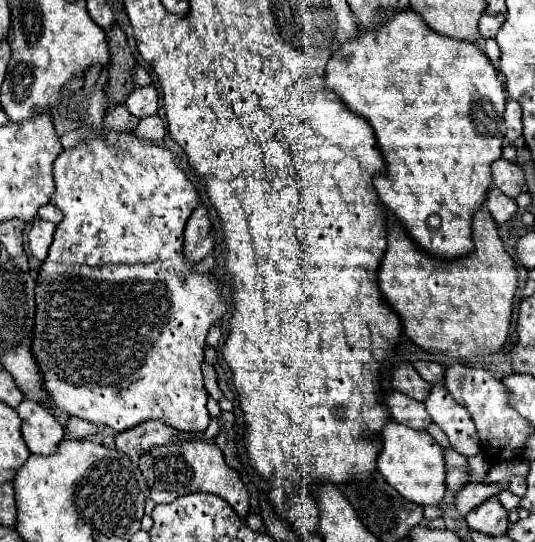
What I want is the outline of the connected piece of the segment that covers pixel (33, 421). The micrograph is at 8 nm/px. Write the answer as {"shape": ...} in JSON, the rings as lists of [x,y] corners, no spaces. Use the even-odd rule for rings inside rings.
{"shape":[[[24,399],[16,411],[22,419],[22,437],[30,453],[54,455],[64,439],[62,425],[48,411],[44,411],[42,405],[30,399]]]}

